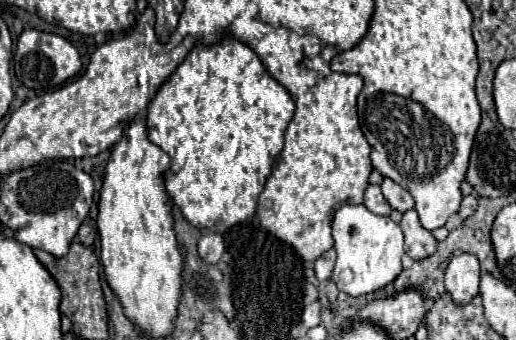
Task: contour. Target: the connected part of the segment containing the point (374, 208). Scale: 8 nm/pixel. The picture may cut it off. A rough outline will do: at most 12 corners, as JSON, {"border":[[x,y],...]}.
{"border":[[368,185],[364,205],[376,215],[390,215],[380,185]]}

